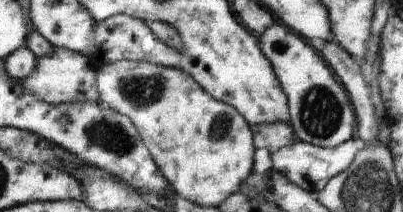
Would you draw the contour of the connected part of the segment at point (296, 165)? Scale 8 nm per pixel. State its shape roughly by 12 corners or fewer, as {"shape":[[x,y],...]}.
{"shape":[[299,141],[271,152],[273,170],[315,194],[355,161],[337,148]]}

